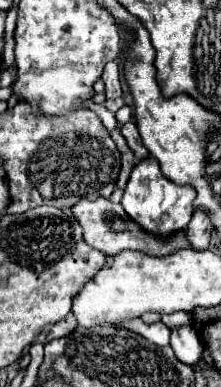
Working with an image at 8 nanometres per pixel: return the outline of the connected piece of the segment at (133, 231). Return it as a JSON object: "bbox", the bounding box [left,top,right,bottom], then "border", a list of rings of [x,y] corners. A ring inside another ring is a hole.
{"bbox":[73,198,189,256],"border":[[[97,198],[95,202],[91,200],[83,200],[73,208],[73,216],[75,220],[83,226],[83,236],[87,240],[89,246],[101,250],[105,256],[113,256],[119,250],[139,250],[151,256],[165,256],[171,254],[175,250],[187,248],[189,240],[185,230],[173,232],[171,236],[155,236],[155,234],[147,234],[147,230],[143,230],[133,218],[129,218],[129,214],[123,210],[121,204],[115,204],[107,198]]]}

